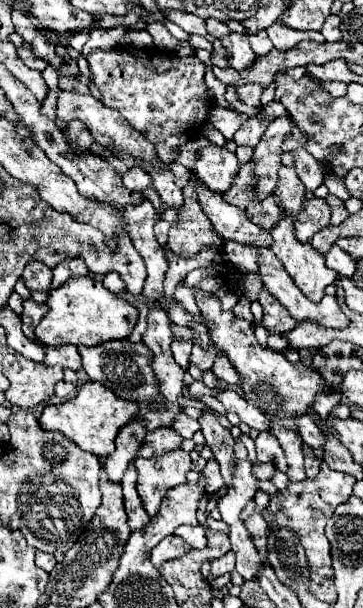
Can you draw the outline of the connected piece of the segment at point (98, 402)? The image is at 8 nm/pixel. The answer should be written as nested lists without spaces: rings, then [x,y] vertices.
[[[87,381],[79,389],[77,397],[59,405],[47,405],[39,417],[39,425],[43,427],[43,431],[63,433],[67,439],[77,443],[83,451],[89,451],[97,457],[107,457],[115,449],[113,441],[119,429],[127,425],[135,417],[137,411],[139,411],[137,403],[129,403],[117,397],[115,393],[111,393],[107,387],[103,387],[97,381]]]

